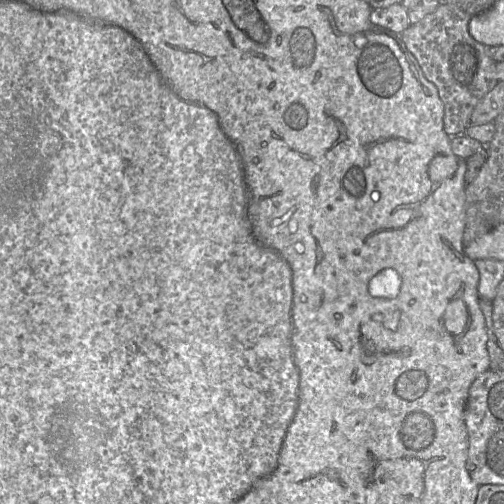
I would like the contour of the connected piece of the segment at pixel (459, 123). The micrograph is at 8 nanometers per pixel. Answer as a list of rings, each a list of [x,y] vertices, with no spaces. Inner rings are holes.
[[[443,2],[433,13],[410,24],[401,34],[402,41],[416,58],[424,76],[437,87],[444,104],[444,131],[450,137],[465,134],[472,125],[474,108],[499,82],[496,62],[488,54],[489,47],[477,42],[469,33],[471,17],[459,7]]]

